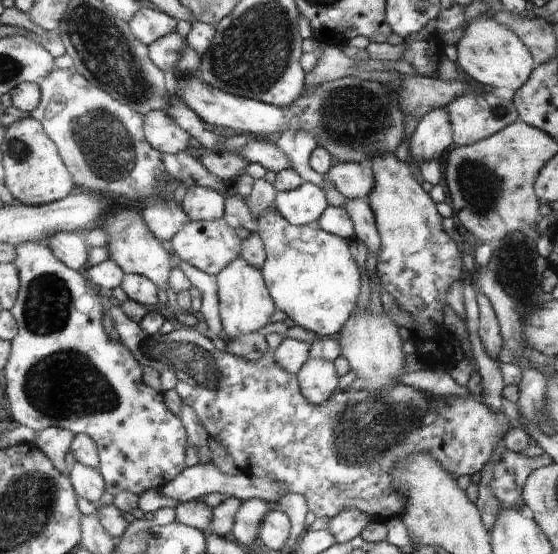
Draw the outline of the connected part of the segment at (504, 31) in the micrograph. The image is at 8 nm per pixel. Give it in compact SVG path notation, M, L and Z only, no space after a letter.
M477 17L469 23L462 38L456 44L457 60L460 68L474 80L474 84L509 88L519 91L531 78L535 62L532 51L524 41L507 25L501 24L494 17Z

